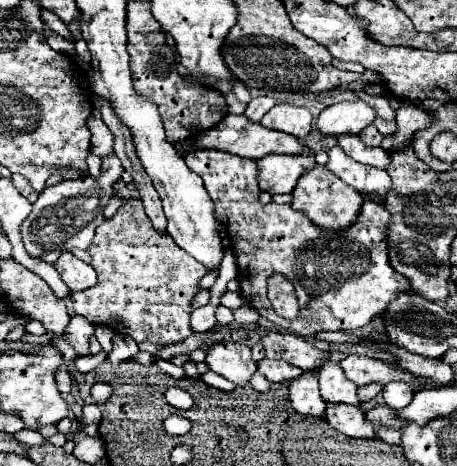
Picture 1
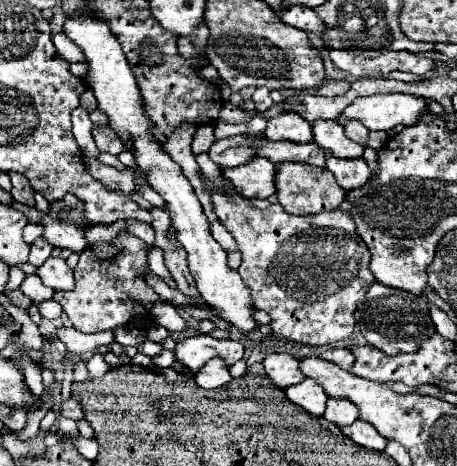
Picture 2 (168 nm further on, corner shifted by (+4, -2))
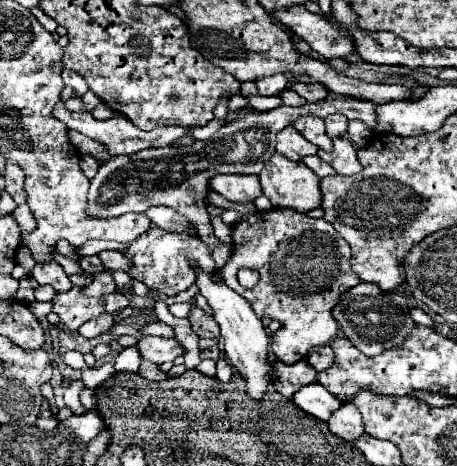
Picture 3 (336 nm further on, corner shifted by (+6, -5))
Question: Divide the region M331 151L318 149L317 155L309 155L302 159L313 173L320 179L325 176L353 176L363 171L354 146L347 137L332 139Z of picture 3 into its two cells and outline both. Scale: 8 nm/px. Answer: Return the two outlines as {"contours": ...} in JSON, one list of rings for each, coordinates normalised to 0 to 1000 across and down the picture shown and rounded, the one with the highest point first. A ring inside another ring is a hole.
{"contours":[[[[759,294],[726,298],[726,311],[724,324],[696,320],[691,335],[726,356],[735,376],[764,380],[794,367],[779,328],[779,313]]],[[[676,333],[661,341],[661,350],[672,354],[672,361],[681,363],[685,371],[700,384],[711,378],[735,376],[733,363],[726,361],[716,348],[702,343],[698,335]]]]}

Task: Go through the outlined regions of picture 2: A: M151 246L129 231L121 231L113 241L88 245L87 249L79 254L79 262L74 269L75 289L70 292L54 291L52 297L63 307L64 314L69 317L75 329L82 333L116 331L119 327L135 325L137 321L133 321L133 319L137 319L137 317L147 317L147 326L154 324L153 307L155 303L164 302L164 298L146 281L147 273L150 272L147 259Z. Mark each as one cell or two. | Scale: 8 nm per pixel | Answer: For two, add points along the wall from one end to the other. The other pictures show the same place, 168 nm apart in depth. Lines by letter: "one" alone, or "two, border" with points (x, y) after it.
A: one

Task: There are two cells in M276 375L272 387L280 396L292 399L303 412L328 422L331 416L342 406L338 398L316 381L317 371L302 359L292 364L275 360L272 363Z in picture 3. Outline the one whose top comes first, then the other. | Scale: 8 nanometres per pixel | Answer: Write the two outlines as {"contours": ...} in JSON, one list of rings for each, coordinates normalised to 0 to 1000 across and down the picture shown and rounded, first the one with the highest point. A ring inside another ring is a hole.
{"contours":[[[[667,770],[639,781],[624,781],[602,773],[595,785],[604,805],[595,830],[613,850],[624,854],[639,856],[639,850],[659,830],[691,820],[696,800]]],[[[694,818],[685,824],[670,824],[670,828],[650,837],[639,850],[639,861],[670,888],[713,908],[737,878],[748,871],[746,861],[740,854],[731,854],[729,845],[700,828]]]]}

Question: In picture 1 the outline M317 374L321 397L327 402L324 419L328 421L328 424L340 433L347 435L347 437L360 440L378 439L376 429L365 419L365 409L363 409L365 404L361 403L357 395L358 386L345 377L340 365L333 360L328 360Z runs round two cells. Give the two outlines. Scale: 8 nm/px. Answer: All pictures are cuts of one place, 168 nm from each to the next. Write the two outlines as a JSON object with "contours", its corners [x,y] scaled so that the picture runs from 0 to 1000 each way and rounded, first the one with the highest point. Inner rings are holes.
{"contours":[[[[718,773],[694,803],[700,845],[716,867],[799,873],[781,848],[783,828],[755,809],[737,777]]],[[[716,867],[709,899],[731,921],[759,938],[788,944],[823,944],[823,921],[799,899],[799,878],[775,869]]]]}

